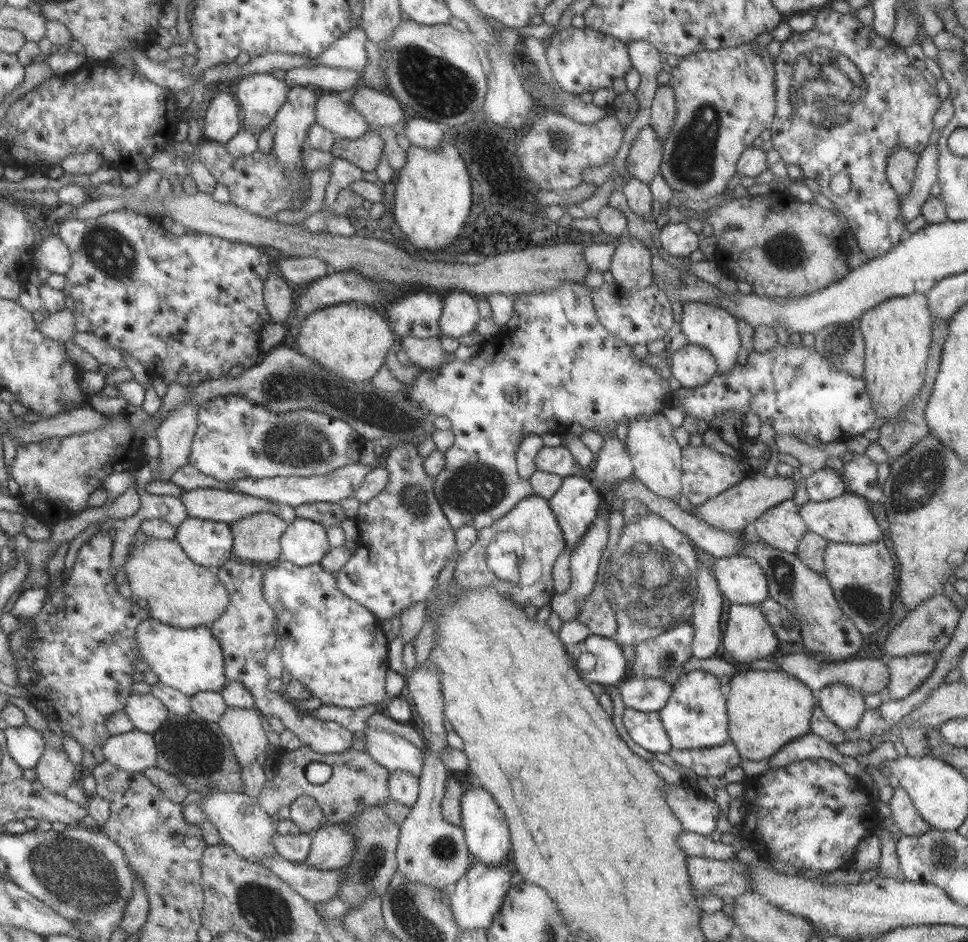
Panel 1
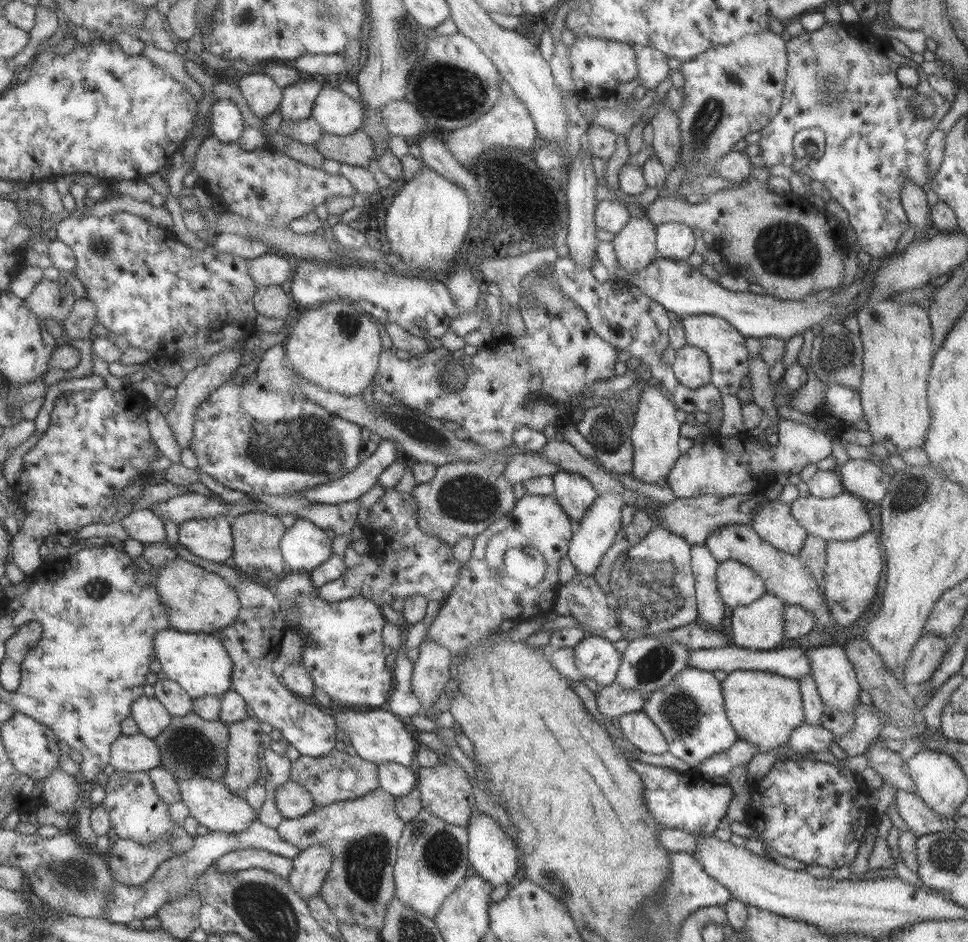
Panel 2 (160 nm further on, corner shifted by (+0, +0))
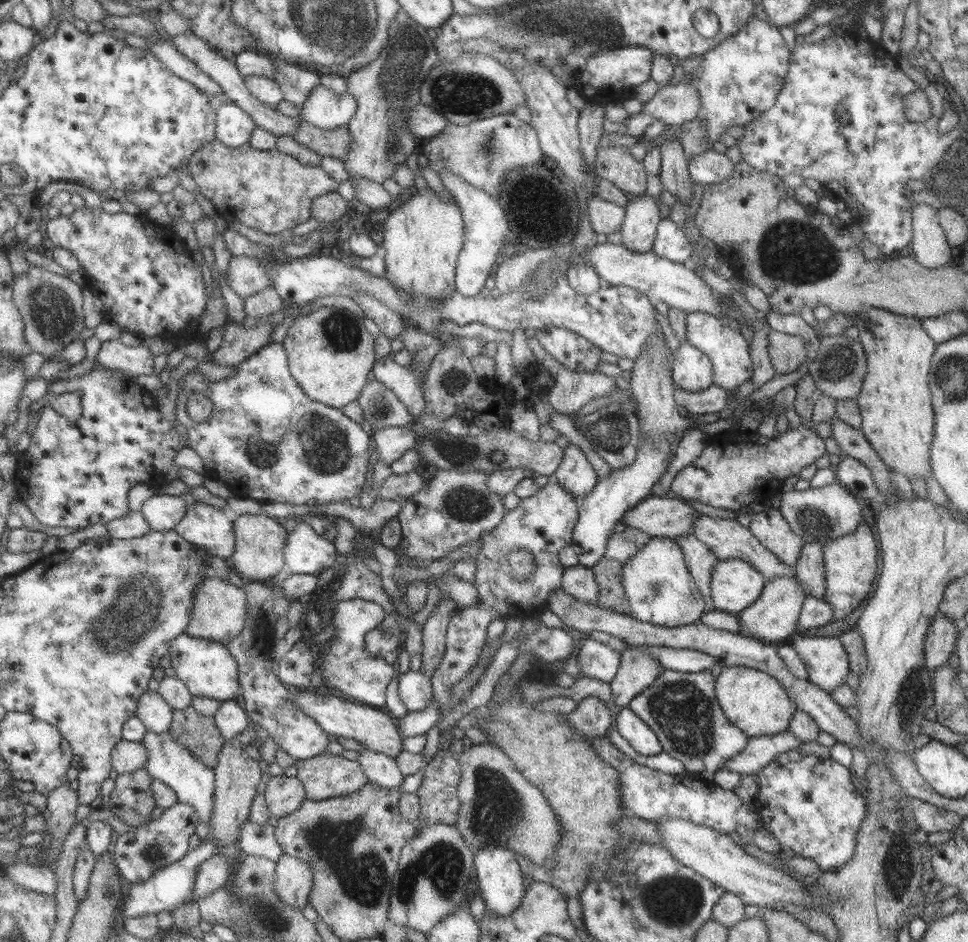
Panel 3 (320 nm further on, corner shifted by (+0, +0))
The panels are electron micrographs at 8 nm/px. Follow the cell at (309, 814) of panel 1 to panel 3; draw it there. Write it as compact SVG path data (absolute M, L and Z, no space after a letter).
M271 776L267 780L264 793L265 803L270 812L270 816L275 819L297 810L301 802L306 800L303 785L296 778L289 776Z

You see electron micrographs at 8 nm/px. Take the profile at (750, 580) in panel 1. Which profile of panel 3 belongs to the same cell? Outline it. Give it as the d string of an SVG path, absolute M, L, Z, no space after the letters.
M740 558L718 560L711 571L710 597L715 609L739 613L756 598L766 578Z

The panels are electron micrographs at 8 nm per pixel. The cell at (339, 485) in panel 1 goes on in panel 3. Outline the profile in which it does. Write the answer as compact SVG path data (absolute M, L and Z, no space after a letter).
M415 424L387 426L373 431L378 460L388 465L397 460L403 452L415 449L418 444Z

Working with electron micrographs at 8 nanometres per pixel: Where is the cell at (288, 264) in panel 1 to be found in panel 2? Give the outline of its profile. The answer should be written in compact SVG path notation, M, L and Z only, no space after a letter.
M265 254L255 259L247 259L249 277L255 282L255 287L284 286L293 278L295 260L290 257L279 257Z

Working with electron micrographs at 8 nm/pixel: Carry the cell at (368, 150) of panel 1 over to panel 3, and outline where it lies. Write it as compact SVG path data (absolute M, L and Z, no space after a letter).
M301 121L290 137L297 144L313 150L321 156L332 156L341 160L350 143L350 134L348 134L346 124L332 129L322 129Z

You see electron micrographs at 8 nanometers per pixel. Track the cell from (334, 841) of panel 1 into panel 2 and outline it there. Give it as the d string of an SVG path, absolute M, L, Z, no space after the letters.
M312 844L295 856L291 872L287 875L288 885L292 891L307 901L318 894L324 876L331 866L331 853L327 848Z

